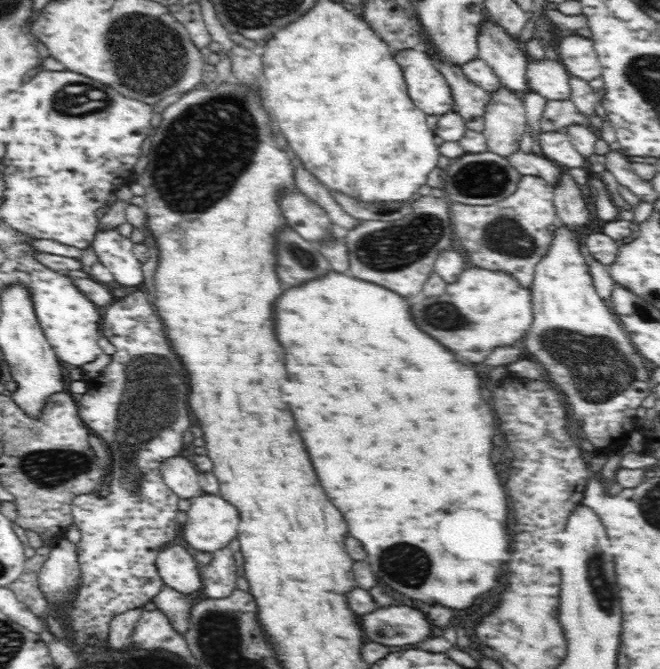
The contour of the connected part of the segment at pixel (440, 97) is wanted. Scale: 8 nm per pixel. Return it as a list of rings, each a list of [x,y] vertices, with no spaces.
[[[421,48],[399,50],[393,57],[402,69],[408,95],[418,109],[437,117],[453,104],[451,88],[434,60]]]

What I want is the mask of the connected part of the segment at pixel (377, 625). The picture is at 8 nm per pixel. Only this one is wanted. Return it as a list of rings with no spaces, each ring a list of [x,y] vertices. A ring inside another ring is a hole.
[[[388,606],[376,612],[360,616],[360,626],[370,642],[384,646],[416,644],[430,636],[430,622],[422,612],[410,606]],[[390,628],[398,628],[394,640],[390,640]]]

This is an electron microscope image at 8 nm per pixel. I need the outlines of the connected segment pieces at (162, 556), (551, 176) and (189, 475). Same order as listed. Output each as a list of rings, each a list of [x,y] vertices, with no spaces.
[[[181,545],[164,546],[158,553],[156,568],[164,584],[175,591],[190,594],[203,586],[200,565]]]
[[[521,149],[512,152],[510,156],[506,156],[506,159],[510,161],[514,168],[518,169],[521,175],[538,176],[549,182],[553,187],[558,184],[560,174],[562,174],[560,167],[553,160],[532,152],[526,154]]]
[[[180,455],[166,458],[160,464],[160,474],[165,485],[178,498],[184,498],[184,500],[198,497],[202,494],[198,484],[199,473],[188,459]]]

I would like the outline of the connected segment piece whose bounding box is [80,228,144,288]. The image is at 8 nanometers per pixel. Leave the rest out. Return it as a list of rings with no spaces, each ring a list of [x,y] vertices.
[[[116,228],[98,230],[91,246],[82,248],[81,270],[90,274],[94,264],[100,261],[112,270],[113,280],[122,286],[136,288],[144,282],[142,265],[133,251],[129,238],[120,235]]]

